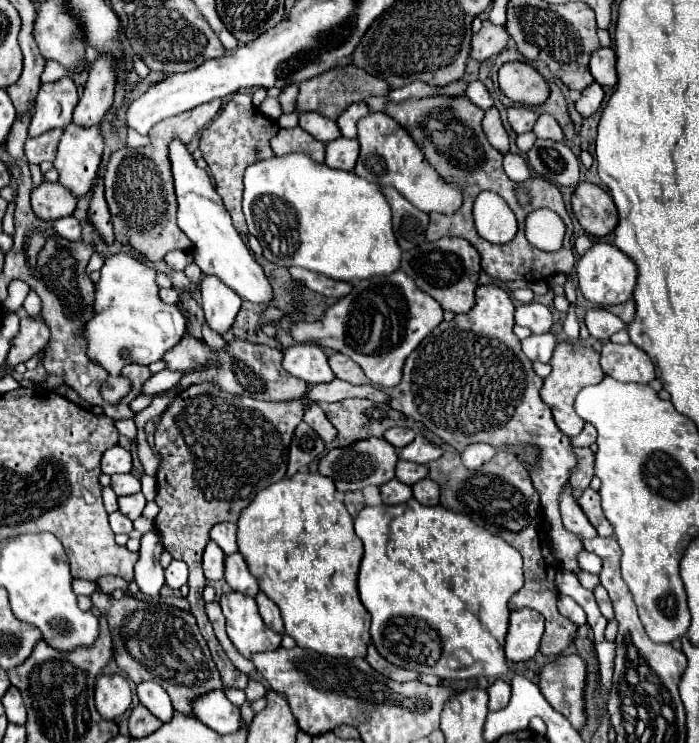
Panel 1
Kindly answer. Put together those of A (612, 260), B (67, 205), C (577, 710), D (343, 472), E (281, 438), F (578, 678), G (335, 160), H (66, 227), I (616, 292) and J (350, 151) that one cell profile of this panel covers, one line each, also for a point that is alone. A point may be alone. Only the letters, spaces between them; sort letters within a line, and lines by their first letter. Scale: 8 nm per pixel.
A I
B
C F
D
E
G J
H

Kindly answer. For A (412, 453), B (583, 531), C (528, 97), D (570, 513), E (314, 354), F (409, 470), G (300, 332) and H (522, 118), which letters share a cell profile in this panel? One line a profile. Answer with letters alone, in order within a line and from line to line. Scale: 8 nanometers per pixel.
A
B D
C
E
F
G
H

